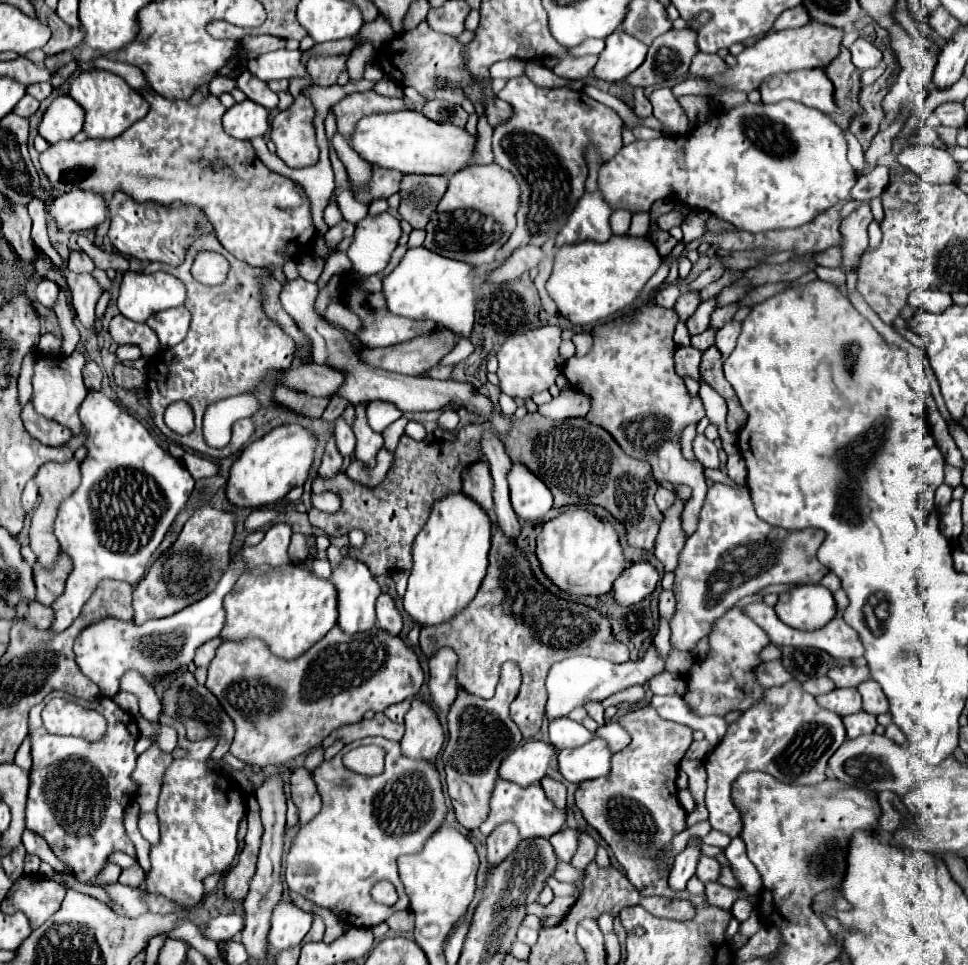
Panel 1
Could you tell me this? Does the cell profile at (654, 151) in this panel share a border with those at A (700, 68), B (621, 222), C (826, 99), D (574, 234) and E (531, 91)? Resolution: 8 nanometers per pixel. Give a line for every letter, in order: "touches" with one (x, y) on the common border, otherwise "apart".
A: apart
B: touches (623, 208)
C: touches (797, 102)
D: touches (605, 198)
E: touches (614, 155)

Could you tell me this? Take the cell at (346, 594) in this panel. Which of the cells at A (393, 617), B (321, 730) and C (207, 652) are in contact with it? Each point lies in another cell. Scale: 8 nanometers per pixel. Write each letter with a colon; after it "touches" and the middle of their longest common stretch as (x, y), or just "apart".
A: touches (375, 610)
B: touches (354, 634)
C: apart

